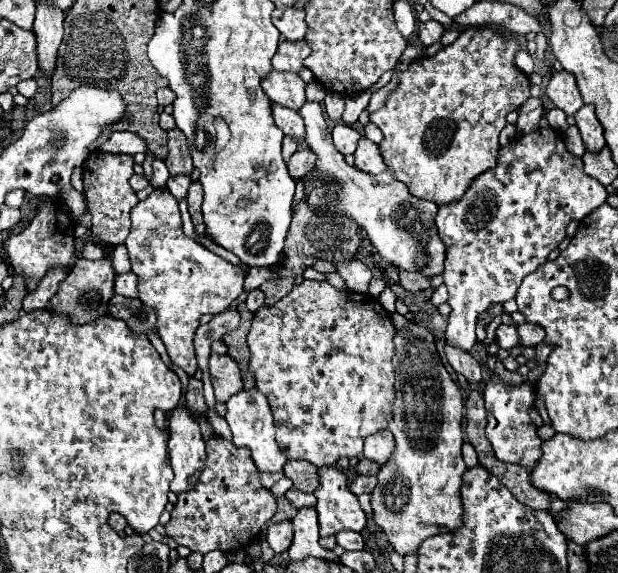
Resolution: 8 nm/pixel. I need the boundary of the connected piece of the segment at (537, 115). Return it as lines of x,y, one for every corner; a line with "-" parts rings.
542,108
532,110
530,114
520,114
520,116
518,116
518,122
516,122
516,130
522,132
522,134
524,134
524,132
532,132
532,130
538,128
540,118
542,118

